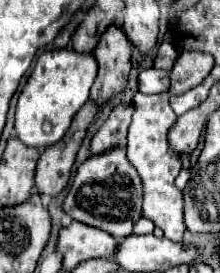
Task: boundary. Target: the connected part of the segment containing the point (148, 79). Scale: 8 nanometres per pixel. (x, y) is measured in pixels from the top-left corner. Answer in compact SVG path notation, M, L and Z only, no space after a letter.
M143 69L139 73L139 91L141 93L165 93L171 87L171 77L161 69Z

